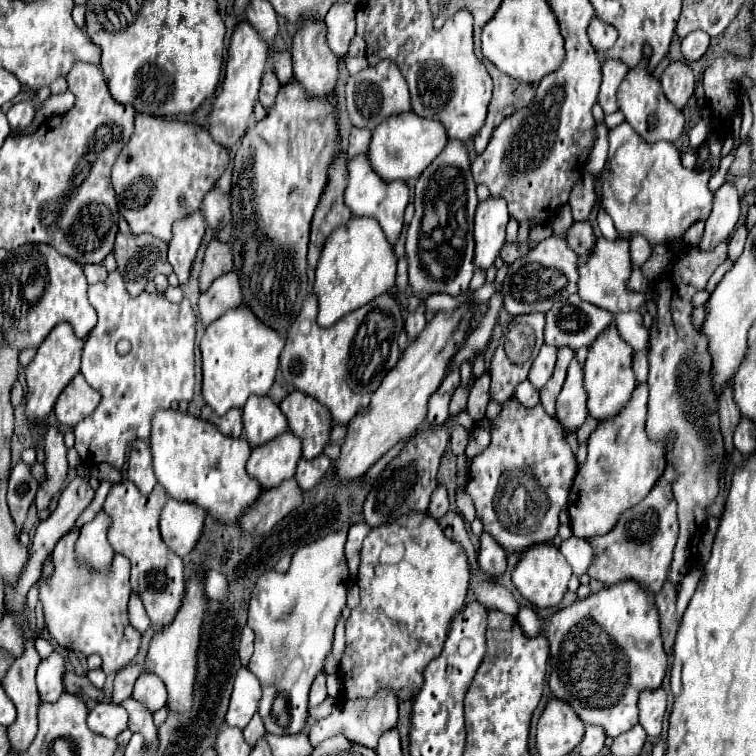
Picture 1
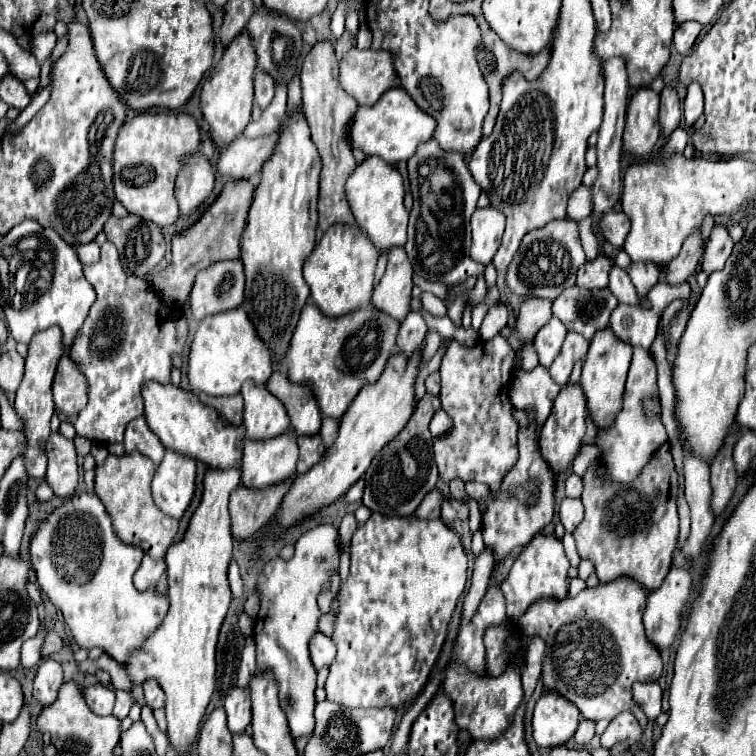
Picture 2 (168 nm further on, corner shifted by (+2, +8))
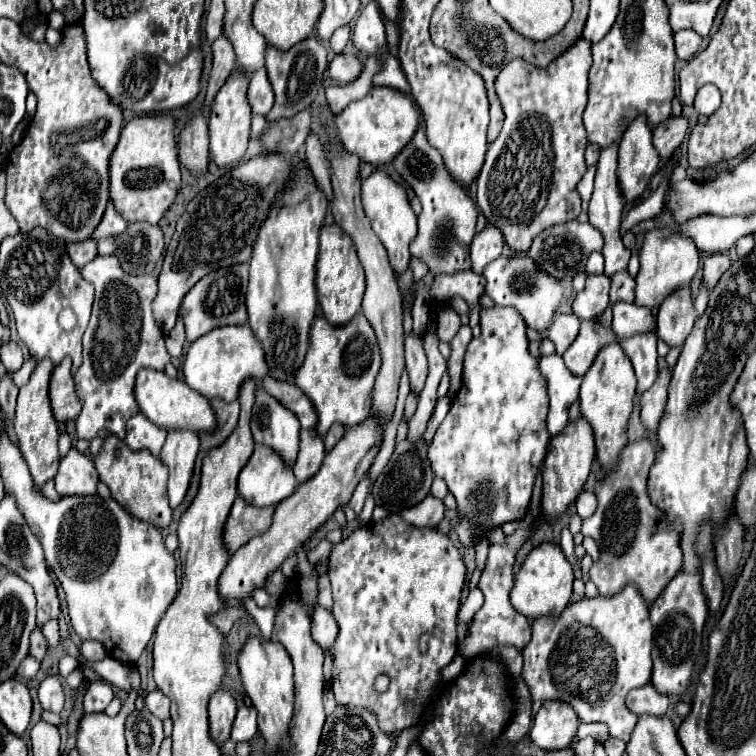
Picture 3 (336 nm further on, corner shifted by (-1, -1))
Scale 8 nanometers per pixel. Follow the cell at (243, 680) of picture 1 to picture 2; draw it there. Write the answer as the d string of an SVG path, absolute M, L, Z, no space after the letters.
M231 689L225 699L225 711L231 733L243 733L251 723L249 689Z

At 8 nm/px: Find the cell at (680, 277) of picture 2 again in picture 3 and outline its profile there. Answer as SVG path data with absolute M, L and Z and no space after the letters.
M678 288L670 296L666 296L656 318L658 338L662 338L668 346L682 346L698 318L692 288Z

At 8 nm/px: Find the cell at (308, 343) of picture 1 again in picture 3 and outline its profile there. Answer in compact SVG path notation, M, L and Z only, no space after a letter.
M358 314L344 326L330 326L324 316L314 318L306 358L300 370L296 372L296 386L312 400L318 412L316 432L320 436L324 436L334 422L352 428L368 418L378 370L380 348L366 316Z

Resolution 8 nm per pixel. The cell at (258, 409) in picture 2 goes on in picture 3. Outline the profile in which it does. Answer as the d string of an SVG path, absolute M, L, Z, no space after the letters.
M258 384L256 402L252 408L254 442L272 448L286 460L286 464L292 466L298 454L298 434L300 424L294 412L284 408Z

